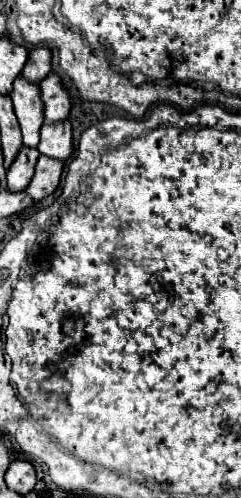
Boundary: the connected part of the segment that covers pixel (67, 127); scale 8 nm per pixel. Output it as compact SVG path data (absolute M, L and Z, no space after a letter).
M61 120L53 124L43 124L41 126L41 140L37 150L45 156L67 160L73 152L73 138L71 138L71 122Z

